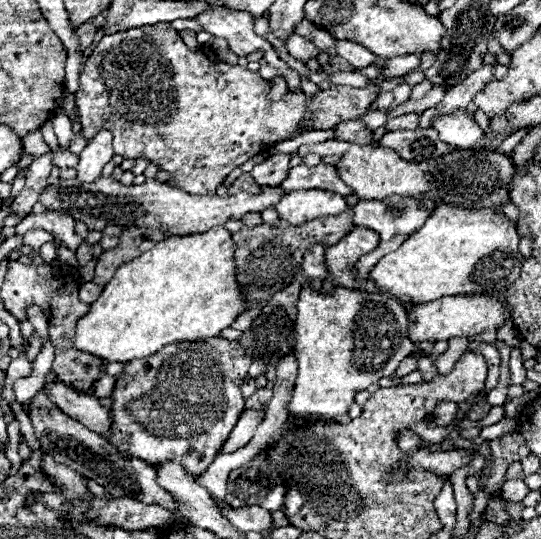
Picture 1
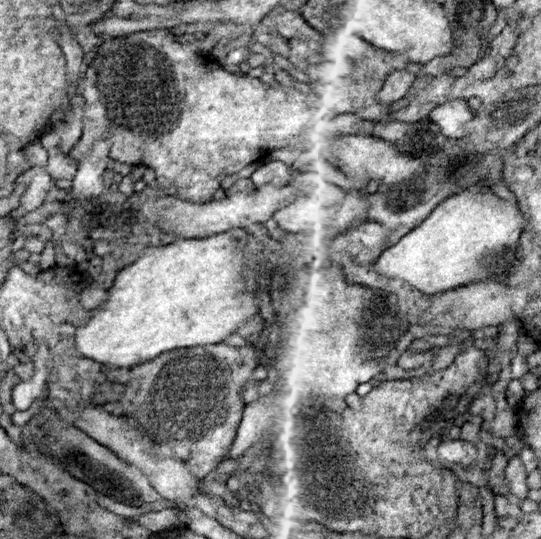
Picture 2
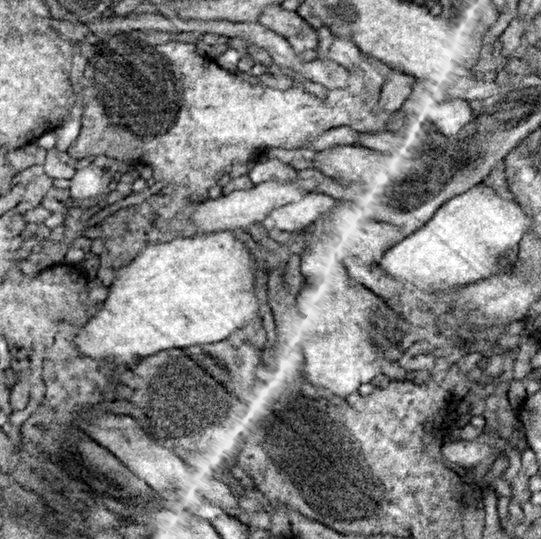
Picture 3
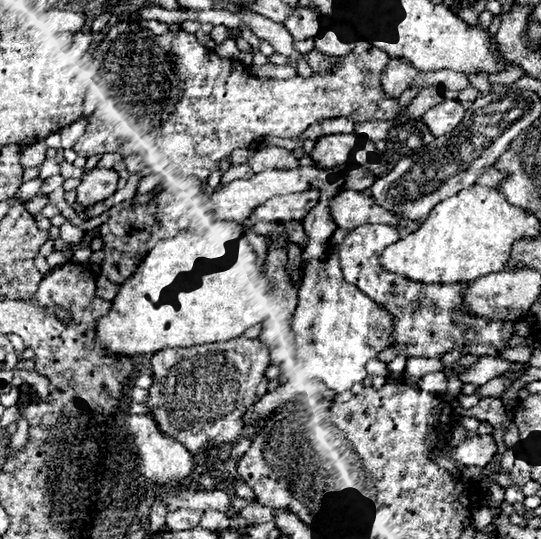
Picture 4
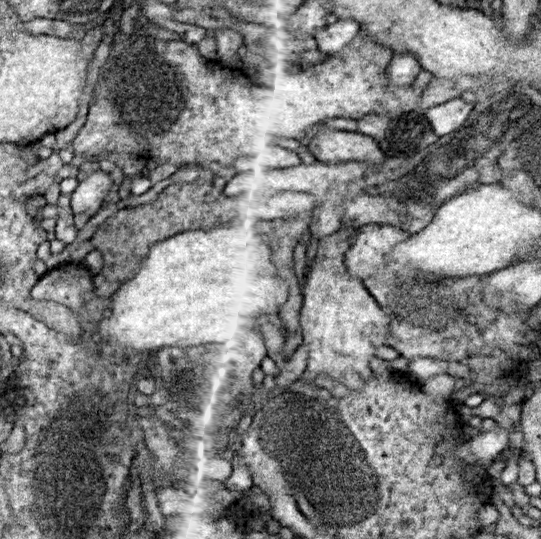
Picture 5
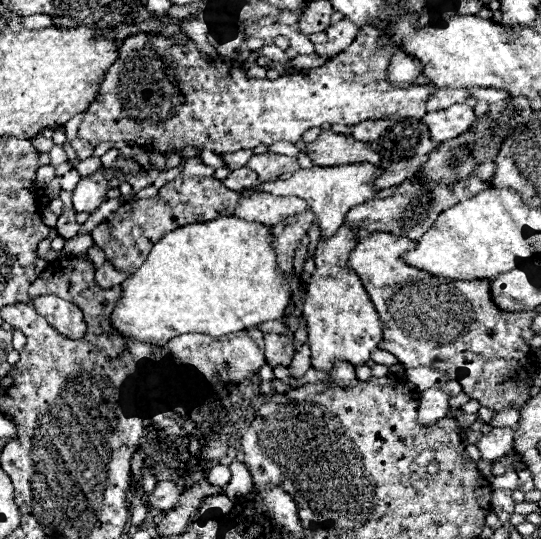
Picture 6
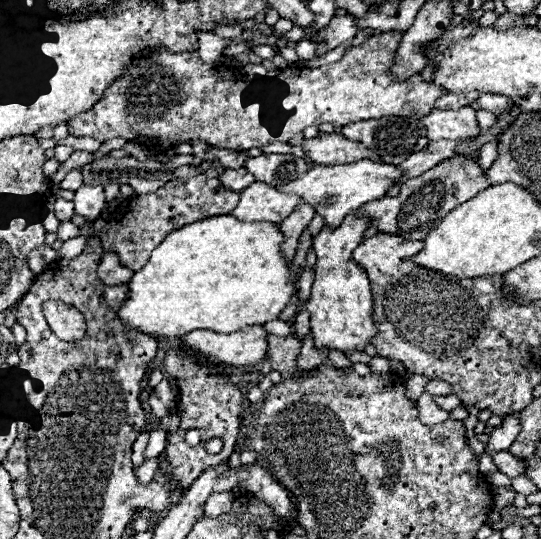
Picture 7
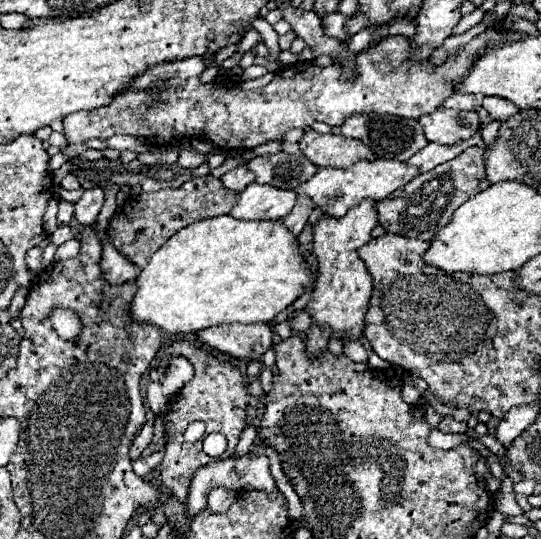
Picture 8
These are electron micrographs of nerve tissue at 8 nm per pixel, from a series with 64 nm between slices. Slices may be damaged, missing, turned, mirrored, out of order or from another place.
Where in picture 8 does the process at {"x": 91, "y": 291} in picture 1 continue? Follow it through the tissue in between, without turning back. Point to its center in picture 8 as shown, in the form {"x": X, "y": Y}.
{"x": 115, "y": 268}

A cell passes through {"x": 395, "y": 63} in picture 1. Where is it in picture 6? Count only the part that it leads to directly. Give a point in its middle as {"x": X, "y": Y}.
{"x": 158, "y": 93}

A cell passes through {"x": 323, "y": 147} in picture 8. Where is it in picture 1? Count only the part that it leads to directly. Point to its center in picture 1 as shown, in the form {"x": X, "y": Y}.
{"x": 476, "y": 179}

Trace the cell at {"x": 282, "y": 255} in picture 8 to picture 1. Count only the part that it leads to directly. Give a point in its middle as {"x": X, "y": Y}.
{"x": 184, "y": 290}

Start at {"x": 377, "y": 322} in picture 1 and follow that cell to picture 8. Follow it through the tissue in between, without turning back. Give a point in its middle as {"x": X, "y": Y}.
{"x": 344, "y": 288}

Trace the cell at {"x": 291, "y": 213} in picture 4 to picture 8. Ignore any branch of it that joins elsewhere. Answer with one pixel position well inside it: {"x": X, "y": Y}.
{"x": 258, "y": 202}

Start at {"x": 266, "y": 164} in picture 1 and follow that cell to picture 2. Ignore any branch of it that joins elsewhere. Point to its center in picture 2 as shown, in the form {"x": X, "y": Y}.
{"x": 274, "y": 173}

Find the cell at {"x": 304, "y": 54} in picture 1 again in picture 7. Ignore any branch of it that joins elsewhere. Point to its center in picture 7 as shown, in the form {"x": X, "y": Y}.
{"x": 322, "y": 6}

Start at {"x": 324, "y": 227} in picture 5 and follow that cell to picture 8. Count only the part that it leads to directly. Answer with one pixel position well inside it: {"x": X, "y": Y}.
{"x": 335, "y": 191}

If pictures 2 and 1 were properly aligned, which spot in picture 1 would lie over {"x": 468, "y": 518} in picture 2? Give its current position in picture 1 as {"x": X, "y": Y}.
{"x": 467, "y": 525}

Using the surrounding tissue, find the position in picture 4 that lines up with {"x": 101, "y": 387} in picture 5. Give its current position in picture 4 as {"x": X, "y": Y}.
{"x": 105, "y": 385}

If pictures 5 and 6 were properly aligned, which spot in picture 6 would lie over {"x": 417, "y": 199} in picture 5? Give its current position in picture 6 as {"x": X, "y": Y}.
{"x": 416, "y": 205}

